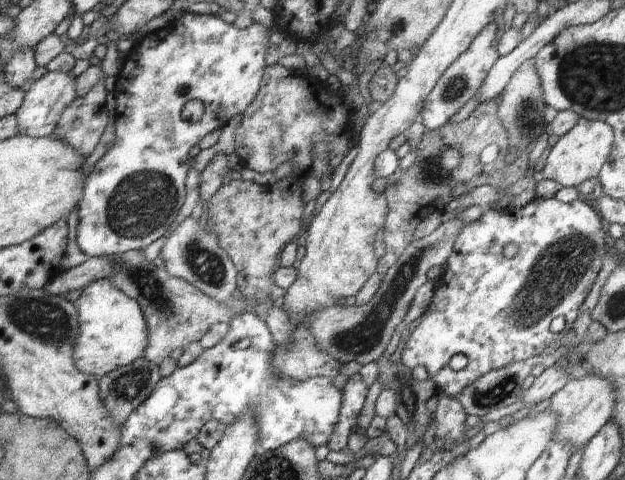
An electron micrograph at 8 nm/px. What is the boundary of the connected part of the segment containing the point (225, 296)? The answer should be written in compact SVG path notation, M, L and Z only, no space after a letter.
M198 212L187 217L177 229L173 229L165 236L167 239L159 255L163 258L163 267L169 275L183 279L198 288L205 296L221 304L229 302L238 289L235 265L219 244L217 237L201 223Z

